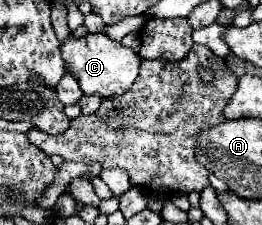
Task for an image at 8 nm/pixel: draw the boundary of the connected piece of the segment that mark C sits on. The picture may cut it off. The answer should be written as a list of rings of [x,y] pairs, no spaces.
[[[73,32],[61,40],[61,56],[69,66],[71,76],[79,82],[83,94],[97,94],[101,98],[119,96],[129,90],[139,74],[139,54],[125,48],[121,42],[111,40],[107,34],[75,36]]]

